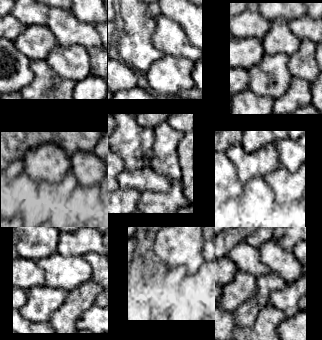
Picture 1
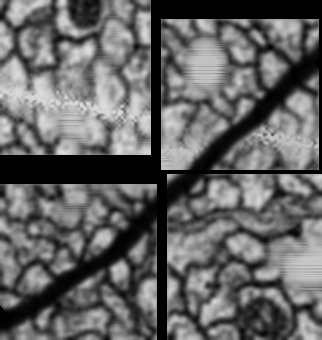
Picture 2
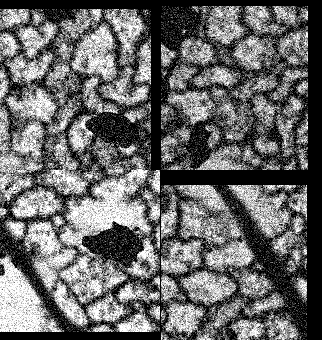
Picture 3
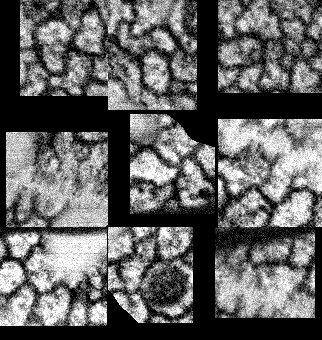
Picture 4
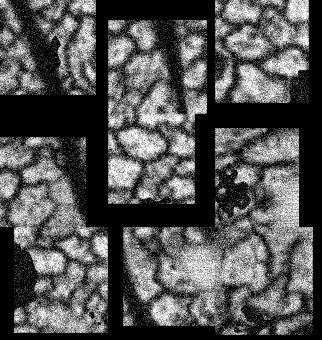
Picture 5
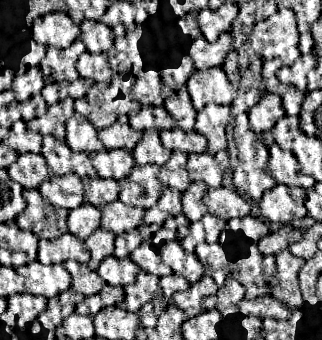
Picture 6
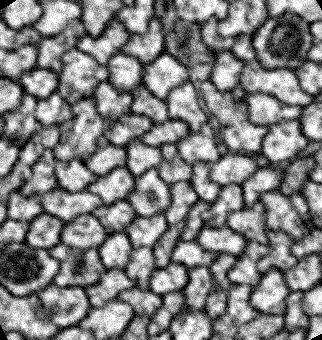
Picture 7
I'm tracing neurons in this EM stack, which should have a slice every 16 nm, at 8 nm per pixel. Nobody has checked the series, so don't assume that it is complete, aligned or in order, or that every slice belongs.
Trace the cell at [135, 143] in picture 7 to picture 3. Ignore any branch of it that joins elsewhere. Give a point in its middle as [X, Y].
[137, 325]

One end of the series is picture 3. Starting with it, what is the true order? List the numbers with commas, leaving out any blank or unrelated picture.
3, 5, 2, 4, 6, 1, 7

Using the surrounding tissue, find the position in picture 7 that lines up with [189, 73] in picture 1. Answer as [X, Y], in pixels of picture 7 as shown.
[299, 132]

